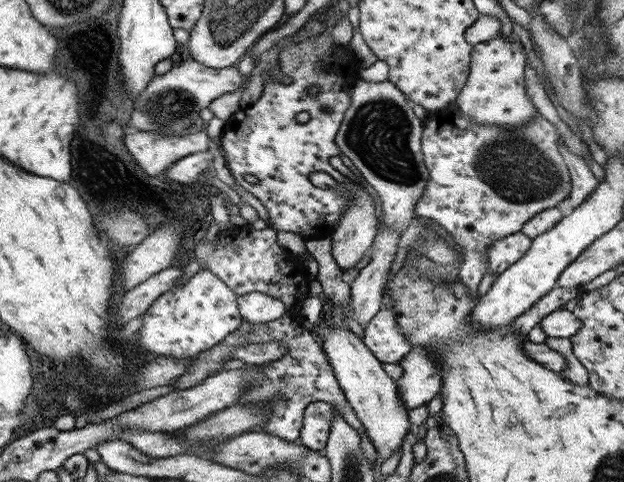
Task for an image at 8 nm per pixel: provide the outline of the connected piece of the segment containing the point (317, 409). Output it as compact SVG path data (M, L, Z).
M323 401L309 403L303 411L298 441L310 450L322 450L332 423L332 405Z

